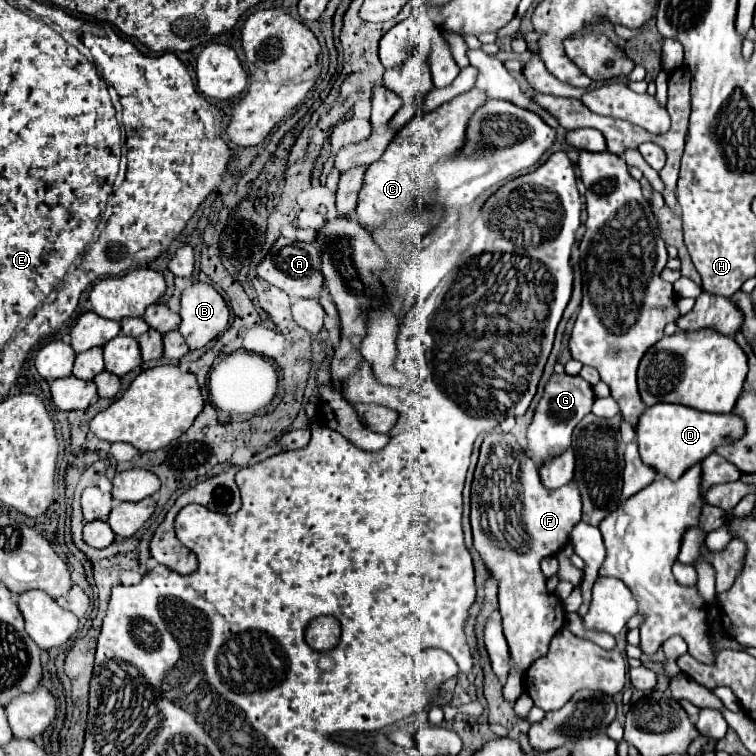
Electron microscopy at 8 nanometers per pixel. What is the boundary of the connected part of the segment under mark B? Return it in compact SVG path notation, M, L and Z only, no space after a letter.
M194 283L188 289L184 289L184 293L182 293L180 317L182 317L182 323L180 323L178 331L182 333L182 337L186 339L190 349L200 349L206 343L210 343L212 339L216 339L228 327L230 311L228 311L228 305L222 299L222 295L210 283Z

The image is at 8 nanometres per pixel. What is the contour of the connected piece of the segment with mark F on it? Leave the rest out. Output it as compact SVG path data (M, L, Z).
M488 433L480 447L480 459L474 471L472 481L472 533L474 533L474 547L482 555L484 565L498 581L498 601L500 601L500 615L504 625L504 637L510 647L510 673L526 671L536 659L548 653L550 639L562 629L564 625L564 607L562 601L546 591L546 577L540 571L540 561L546 555L556 555L568 541L572 527L580 521L582 501L574 481L568 485L548 491L540 477L538 469L520 449L512 435L504 433Z

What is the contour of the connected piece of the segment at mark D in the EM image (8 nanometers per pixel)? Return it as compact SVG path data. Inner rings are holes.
M658 403L648 407L642 413L636 429L642 461L654 467L658 473L670 477L672 481L680 479L682 473L688 471L692 465L704 461L716 447L734 443L736 439L742 439L744 433L746 433L746 423L736 411L702 413L686 405L670 405L670 403Z

